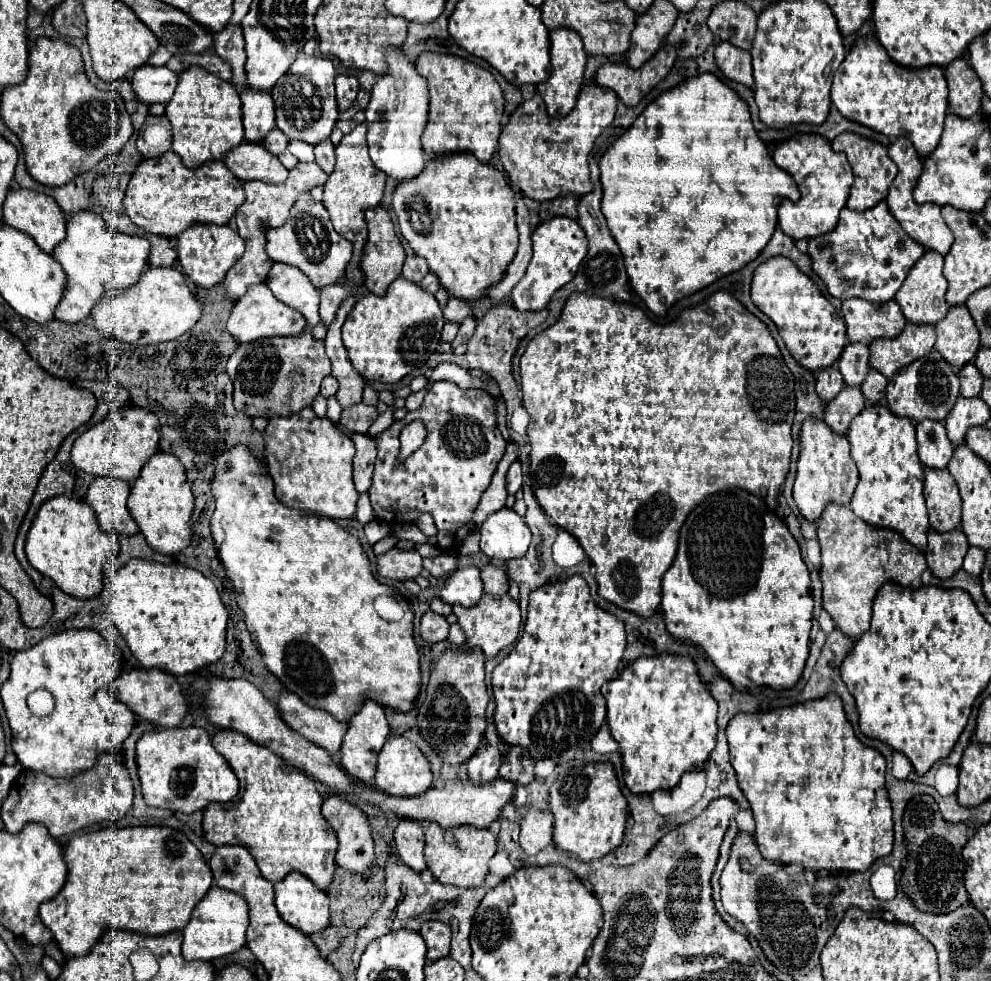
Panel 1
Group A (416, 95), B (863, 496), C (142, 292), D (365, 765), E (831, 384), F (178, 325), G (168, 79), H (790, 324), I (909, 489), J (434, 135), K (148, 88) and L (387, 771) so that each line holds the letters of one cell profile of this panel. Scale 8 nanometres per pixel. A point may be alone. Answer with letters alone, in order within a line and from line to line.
A
B I
C F
D
E
G K
H
J
L

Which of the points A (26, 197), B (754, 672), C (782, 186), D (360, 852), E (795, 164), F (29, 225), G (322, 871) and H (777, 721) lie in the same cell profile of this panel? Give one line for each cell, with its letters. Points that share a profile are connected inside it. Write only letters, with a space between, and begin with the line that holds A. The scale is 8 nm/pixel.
A F
B
C
D
E
G
H

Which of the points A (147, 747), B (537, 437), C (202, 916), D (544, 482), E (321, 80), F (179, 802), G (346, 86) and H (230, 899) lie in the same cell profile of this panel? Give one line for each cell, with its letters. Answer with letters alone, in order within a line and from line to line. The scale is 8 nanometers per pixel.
A F
B D
C H
E
G

